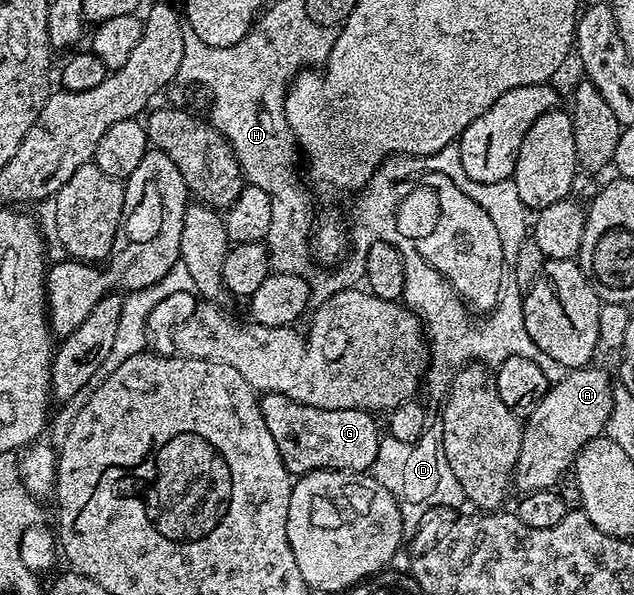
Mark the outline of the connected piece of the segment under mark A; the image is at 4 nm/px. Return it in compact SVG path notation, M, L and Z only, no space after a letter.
M592 368L565 372L527 414L523 422L524 442L514 474L515 488L520 488L521 494L559 486L561 477L575 466L576 456L584 445L607 430L614 381L608 378L606 370Z

